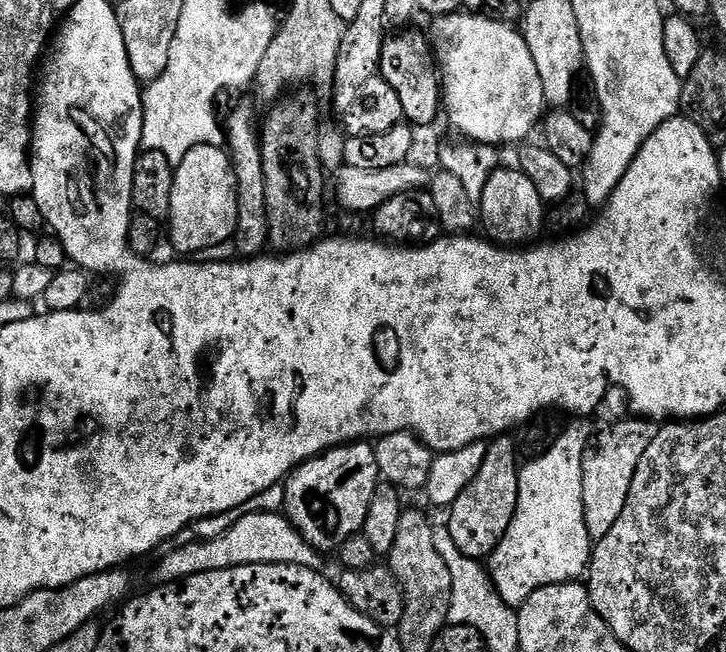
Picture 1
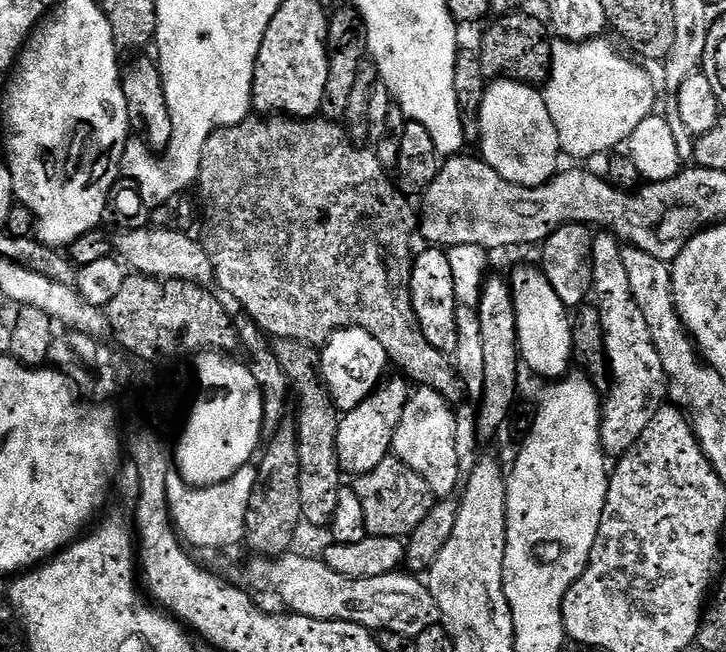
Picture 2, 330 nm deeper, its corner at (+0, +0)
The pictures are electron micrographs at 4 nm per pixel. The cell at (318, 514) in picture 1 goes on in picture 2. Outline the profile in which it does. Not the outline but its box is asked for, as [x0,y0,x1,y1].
[338,375,410,478]

